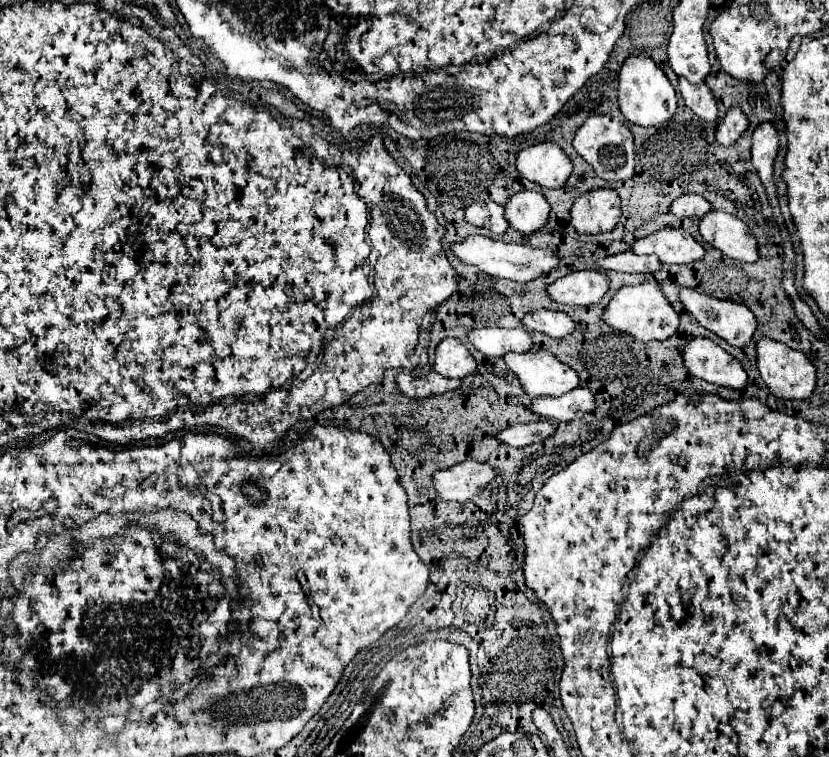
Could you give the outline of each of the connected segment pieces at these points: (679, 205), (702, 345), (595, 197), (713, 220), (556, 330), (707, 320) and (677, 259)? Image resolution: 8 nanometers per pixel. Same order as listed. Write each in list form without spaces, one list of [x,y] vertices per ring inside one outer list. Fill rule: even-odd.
[[[688,193],[688,195],[678,197],[672,203],[670,213],[676,215],[676,217],[696,217],[696,219],[702,219],[710,209],[712,209],[712,205],[702,195]]]
[[[694,337],[688,341],[684,349],[684,363],[690,375],[700,377],[708,383],[742,389],[748,381],[742,365],[720,345],[706,337]]]
[[[592,189],[574,201],[570,223],[578,233],[598,235],[612,231],[620,215],[620,197],[614,189]]]
[[[710,211],[700,221],[700,235],[704,241],[736,261],[754,263],[758,259],[758,239],[738,219],[722,211]]]
[[[540,309],[540,311],[528,313],[528,315],[524,315],[522,323],[528,331],[538,331],[538,333],[544,333],[554,339],[562,339],[564,335],[570,335],[576,327],[572,317],[568,317],[562,311],[550,311],[550,309]]]
[[[688,287],[680,289],[680,299],[684,309],[690,311],[702,327],[730,345],[746,347],[752,341],[758,323],[748,307],[734,301],[720,301]]]
[[[662,229],[634,241],[634,253],[656,255],[662,263],[688,265],[704,259],[706,249],[684,229]]]

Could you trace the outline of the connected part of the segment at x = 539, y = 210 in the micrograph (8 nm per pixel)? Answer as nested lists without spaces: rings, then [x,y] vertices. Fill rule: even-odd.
[[[520,191],[512,195],[506,205],[506,219],[510,227],[524,235],[540,231],[548,223],[548,215],[550,203],[536,191]]]

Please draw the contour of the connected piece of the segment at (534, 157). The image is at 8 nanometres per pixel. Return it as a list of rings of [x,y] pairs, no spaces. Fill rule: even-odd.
[[[552,141],[526,147],[518,153],[516,167],[524,179],[548,189],[558,189],[572,173],[570,157]]]

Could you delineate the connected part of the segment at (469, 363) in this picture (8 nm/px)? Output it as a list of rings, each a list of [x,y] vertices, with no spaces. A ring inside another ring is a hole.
[[[444,339],[436,347],[434,369],[444,377],[464,379],[466,375],[472,375],[476,371],[476,361],[466,345],[462,345],[458,339]]]

